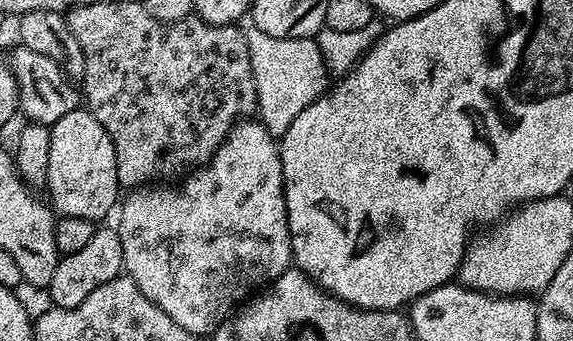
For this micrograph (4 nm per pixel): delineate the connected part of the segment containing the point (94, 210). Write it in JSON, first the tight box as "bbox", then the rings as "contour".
{"bbox":[46,106,122,222],"contour":[[[77,106],[73,112],[62,114],[58,122],[51,124],[48,133],[50,170],[46,193],[51,207],[60,216],[86,218],[93,222],[103,221],[100,219],[111,212],[113,215],[121,199],[122,189],[118,182],[114,142],[110,142],[110,134],[106,134],[102,122],[98,122],[98,118],[94,118],[87,107]]]}

